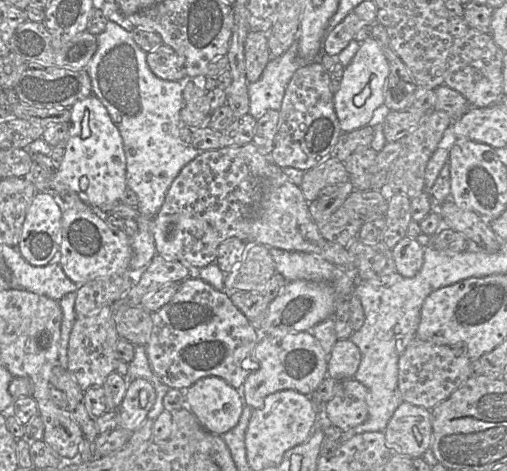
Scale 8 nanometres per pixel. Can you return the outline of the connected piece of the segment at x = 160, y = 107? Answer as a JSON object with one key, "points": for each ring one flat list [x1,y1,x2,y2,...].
{"points":[[113,21,107,22,97,38,97,50,86,70,92,95,106,107,123,140,127,187,136,194,139,210,138,232,130,238,130,268,145,269,157,254,152,220,174,179,200,153,180,136,183,90,192,78,186,75,180,81,167,81,154,75,146,61,147,53,134,42,129,32]]}

